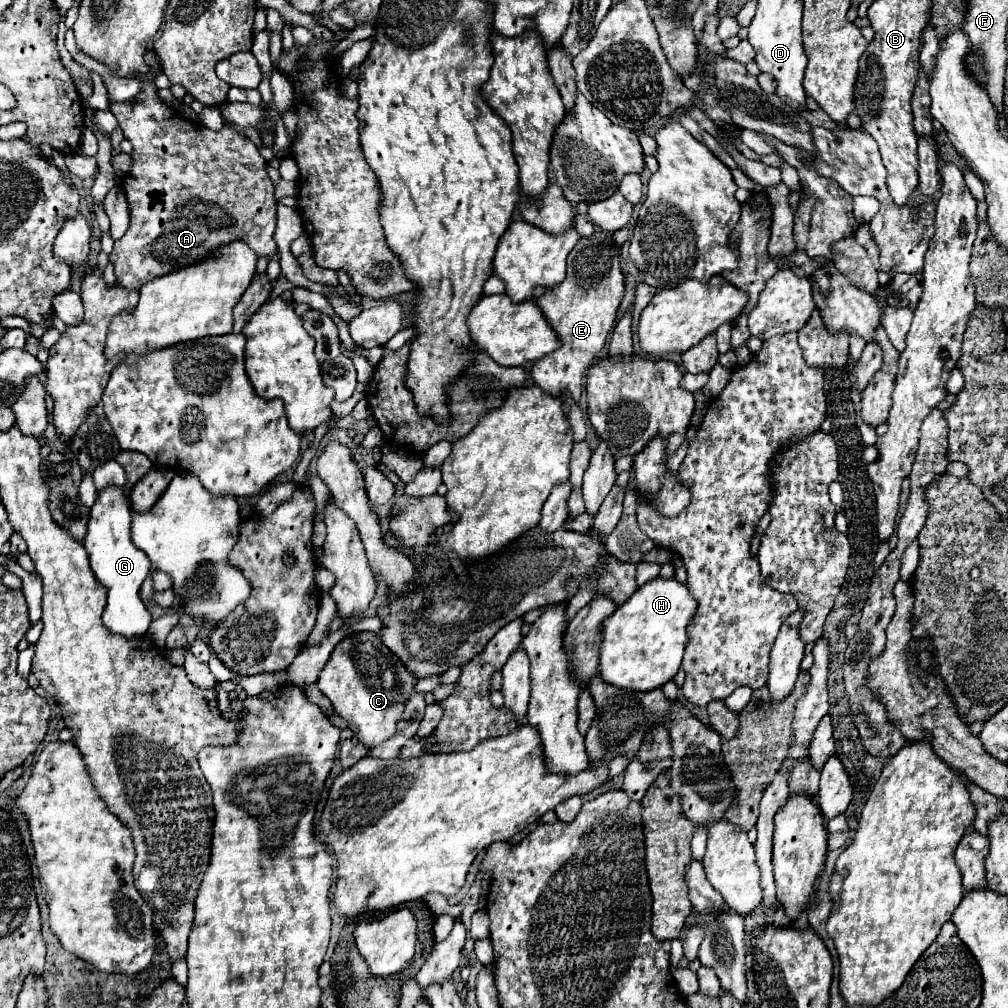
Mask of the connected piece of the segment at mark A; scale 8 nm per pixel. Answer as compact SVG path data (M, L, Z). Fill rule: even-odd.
M144 86L142 92L134 98L132 102L110 102L110 112L116 116L124 136L132 142L132 168L130 172L124 176L122 180L122 190L128 198L128 208L130 208L130 228L126 230L126 234L114 242L114 250L110 254L110 262L114 264L114 274L116 280L122 288L126 290L140 290L146 282L176 272L180 268L188 268L192 264L200 264L200 260L208 260L208 258L216 258L216 252L222 252L222 248L226 244L232 244L236 240L242 240L244 244L248 244L258 258L266 256L268 260L272 260L278 252L278 246L274 242L274 230L276 230L276 200L274 200L274 186L268 178L266 172L266 160L260 156L258 148L246 138L242 136L234 126L224 126L218 132L212 132L208 128L204 128L200 122L190 122L190 120L180 120L180 116L176 116L176 110L166 106L158 96L156 96L156 88L154 86Z

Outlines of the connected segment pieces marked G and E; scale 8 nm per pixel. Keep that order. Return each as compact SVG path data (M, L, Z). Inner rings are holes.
M104 488L104 492L98 492L98 498L90 508L84 548L88 552L96 580L106 588L108 594L108 604L102 614L104 626L112 634L134 638L134 636L142 636L152 622L148 608L138 596L142 582L150 574L150 564L148 564L148 556L144 556L144 552L140 552L140 548L136 548L128 540L128 520L130 520L130 506L124 496L124 490Z
M596 230L590 238L580 238L568 256L564 282L536 300L544 318L560 338L556 352L536 360L530 370L532 382L546 394L556 398L570 396L574 404L580 402L582 378L586 370L596 364L606 344L606 336L614 326L618 304L624 294L624 276L618 254L610 232Z

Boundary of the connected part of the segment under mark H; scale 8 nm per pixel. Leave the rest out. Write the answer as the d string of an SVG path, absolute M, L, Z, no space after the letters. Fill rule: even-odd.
M654 578L620 604L600 624L600 676L606 684L628 688L636 692L660 688L672 680L680 668L684 646L688 642L686 624L696 612L696 600L692 600L686 584L670 578Z

